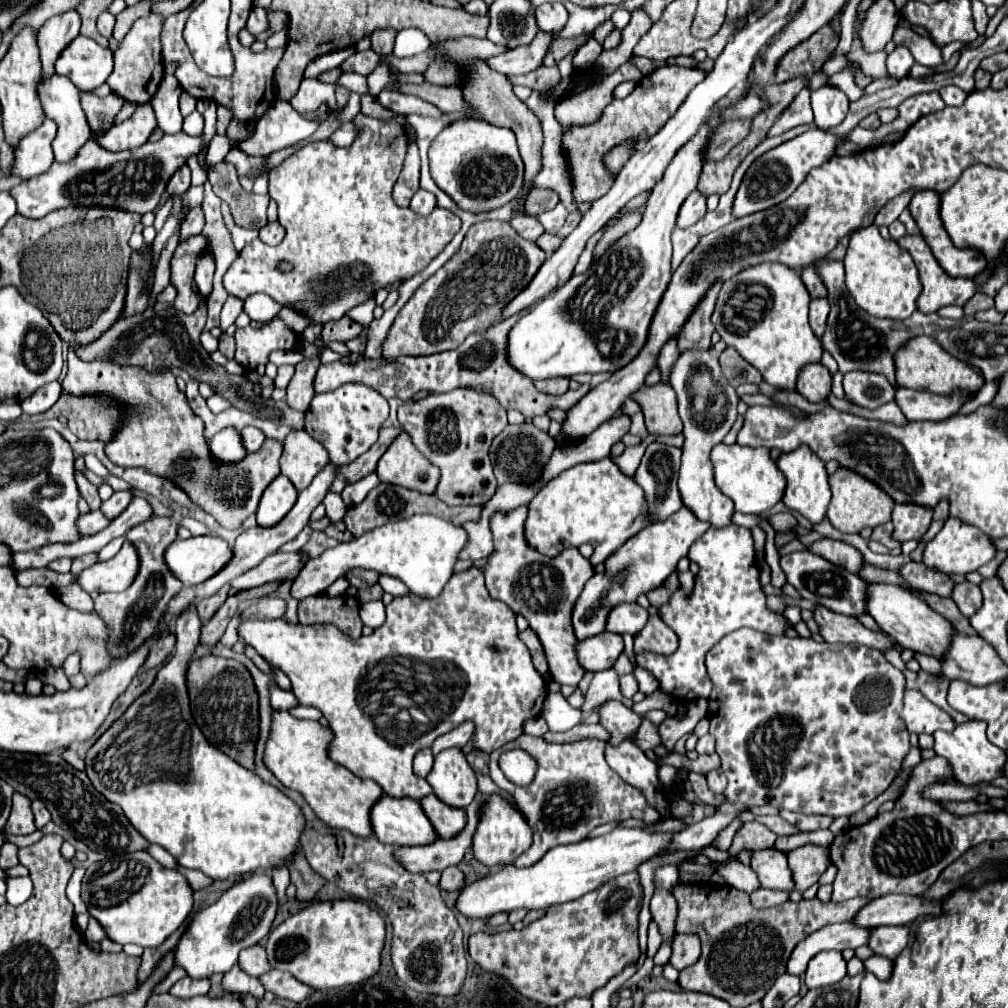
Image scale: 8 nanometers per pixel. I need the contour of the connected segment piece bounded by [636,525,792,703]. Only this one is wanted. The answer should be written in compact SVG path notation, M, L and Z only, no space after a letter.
M728 525L728 527L710 527L700 539L696 539L688 551L690 561L694 561L700 571L696 575L694 581L694 589L690 593L686 593L681 587L675 591L668 603L664 605L664 609L660 607L660 619L678 635L678 649L672 655L658 655L658 653L640 653L636 655L636 663L644 669L648 669L656 681L660 683L660 689L664 693L668 693L670 697L674 697L678 703L690 703L694 699L708 699L712 685L710 685L710 677L706 673L706 665L704 665L704 655L728 633L740 629L740 627L750 627L756 629L760 633L768 633L768 635L784 635L788 627L792 627L792 623L784 617L778 615L774 611L768 609L766 605L766 595L762 591L760 585L760 569L754 557L754 541L750 535L750 529L746 527L736 527L736 525Z

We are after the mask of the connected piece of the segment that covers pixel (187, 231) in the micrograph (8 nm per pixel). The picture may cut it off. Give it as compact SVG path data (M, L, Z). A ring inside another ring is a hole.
M194 207L194 209L186 215L186 219L184 219L184 223L182 223L180 239L186 239L186 237L190 237L190 235L194 235L194 233L202 233L202 227L204 227L204 211L202 211L202 207Z

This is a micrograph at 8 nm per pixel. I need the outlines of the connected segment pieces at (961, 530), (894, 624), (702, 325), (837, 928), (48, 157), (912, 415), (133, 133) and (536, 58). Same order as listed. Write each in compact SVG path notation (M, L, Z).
M950 517L944 523L944 527L940 529L940 533L930 543L926 543L922 563L944 575L966 575L966 573L978 571L978 567L988 563L994 555L996 555L996 549L992 545L990 537L980 535L980 531L976 527L970 527L970 525Z
M868 583L866 585L866 613L874 617L876 625L880 631L884 631L888 637L898 641L904 649L914 649L918 653L934 655L942 659L942 651L950 645L950 635L954 629L946 619L940 615L934 615L926 603L922 603L920 595L914 595L912 591L898 587L898 585L888 585L888 583Z
M718 279L706 291L706 295L694 307L694 311L690 313L686 323L680 327L680 333L678 333L678 349L680 351L684 351L688 347L710 349L710 337L714 333L714 325L710 321L710 315L714 311L714 303L716 303L720 287L722 287L722 279Z
M838 923L830 927L822 927L814 931L814 935L808 935L798 947L792 951L792 957L788 961L788 971L792 975L802 975L808 967L808 961L826 949L858 949L860 945L868 945L870 939L870 927L860 927L856 923Z
M44 119L42 125L18 141L14 147L14 159L10 165L10 175L18 179L30 179L34 175L40 175L50 167L50 161L54 161L52 155L52 139L54 139L54 121Z
M896 389L896 403L908 421L938 421L956 415L964 403L974 399L976 393L952 391L950 395L936 395L930 391Z
M144 103L136 107L136 113L128 121L110 127L96 141L100 147L108 151L126 151L146 143L154 129L156 129L154 109L150 103Z
M540 31L538 39L534 39L534 43L530 47L516 47L514 51L504 51L496 57L490 57L486 63L492 71L506 75L506 77L530 73L542 65L542 59L548 51L548 45L554 41L554 37L556 35Z

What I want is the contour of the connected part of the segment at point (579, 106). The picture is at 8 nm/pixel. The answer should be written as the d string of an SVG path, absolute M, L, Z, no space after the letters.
M624 63L614 73L606 75L600 83L590 85L590 89L586 89L584 93L576 93L566 101L560 101L560 105L556 105L558 123L562 127L592 123L598 115L602 115L606 103L612 101L612 91L616 85L620 85L622 81L640 81L640 79L642 73L638 71L638 67L632 63Z

